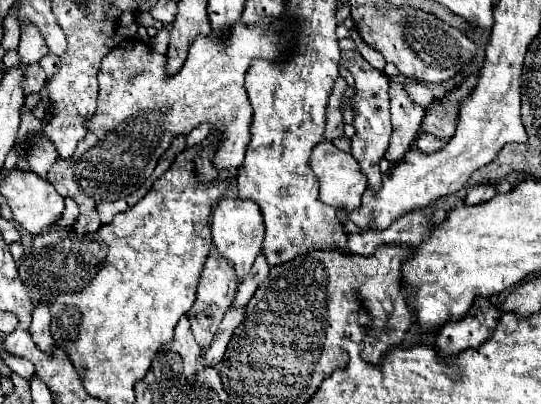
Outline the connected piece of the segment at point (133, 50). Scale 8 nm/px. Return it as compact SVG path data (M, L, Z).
M287 16L273 18L267 26L247 26L243 22L233 24L223 36L199 36L189 48L189 56L183 68L175 76L167 76L165 64L167 56L155 52L149 44L139 40L125 40L115 46L107 58L101 62L99 70L99 102L95 116L87 122L87 136L79 142L75 154L69 160L57 160L49 170L47 180L55 186L61 196L69 196L79 206L79 216L75 224L81 224L81 218L99 218L95 212L95 204L101 200L119 200L133 194L139 186L147 182L147 178L155 170L155 162L169 148L171 138L179 134L189 134L203 122L209 122L215 130L223 130L223 140L215 150L213 164L219 170L239 168L245 156L245 148L251 136L251 118L253 110L247 98L247 90L243 86L245 74L253 60L263 58L269 62L285 60L293 50L295 38L295 22Z

